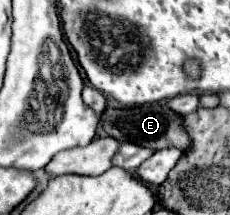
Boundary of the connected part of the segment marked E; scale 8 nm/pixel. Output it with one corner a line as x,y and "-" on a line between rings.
146,103
138,107
122,107
122,109
112,109
106,107
104,113
100,115
100,123
108,135
112,135
116,141
128,141
136,143
140,147
148,149
164,149
164,147
176,147
180,151
188,149
188,135
182,125
182,117
176,115
172,109
168,109
164,103

